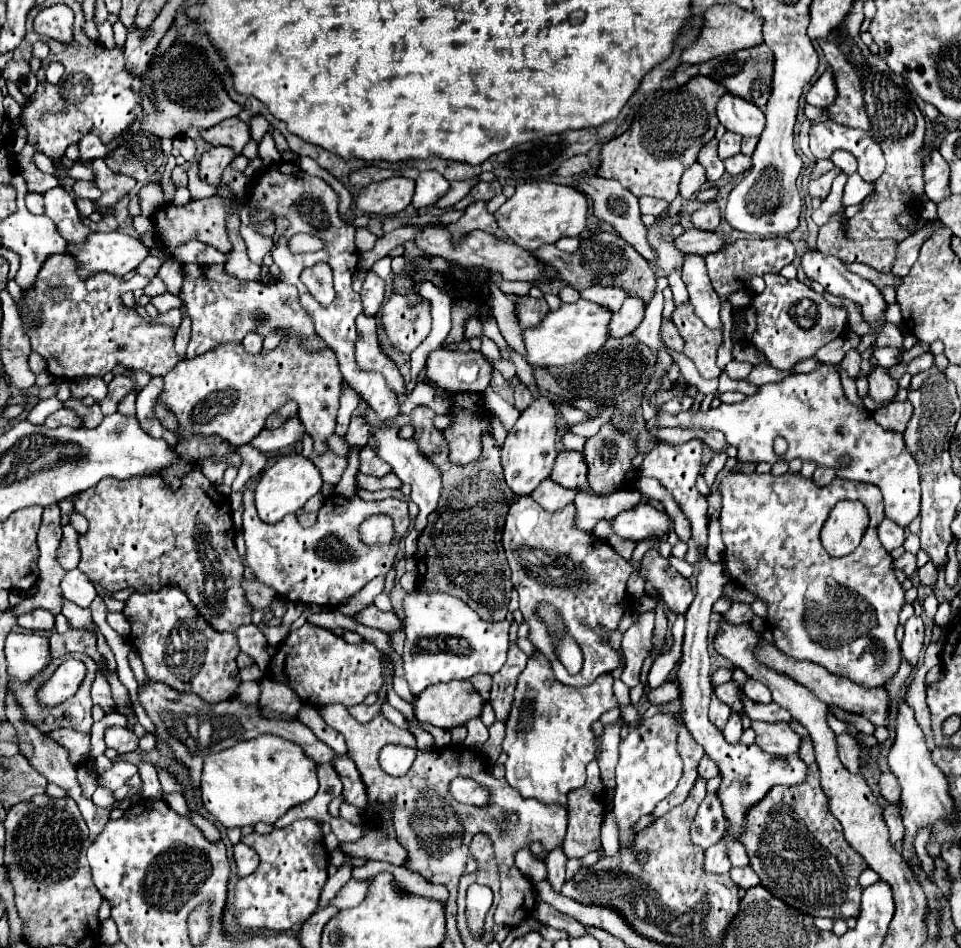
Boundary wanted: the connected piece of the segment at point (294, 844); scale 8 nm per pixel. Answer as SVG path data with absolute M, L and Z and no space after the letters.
M302 819L266 835L250 833L242 837L242 843L260 855L260 867L236 883L234 905L236 923L240 927L290 931L292 925L304 923L318 909L320 893L328 881L328 851L324 849L322 839L320 823L314 819Z

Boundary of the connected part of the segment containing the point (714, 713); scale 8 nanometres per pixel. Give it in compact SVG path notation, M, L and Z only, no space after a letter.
M710 697L710 721L712 721L718 729L722 729L722 727L726 725L730 713L732 713L732 709L730 709L726 703L720 703L720 699Z

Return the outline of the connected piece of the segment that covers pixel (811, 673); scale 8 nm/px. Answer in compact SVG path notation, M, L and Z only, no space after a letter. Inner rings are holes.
M760 641L758 647L756 647L756 657L758 661L762 661L764 665L776 669L778 673L786 673L788 677L796 679L800 685L808 687L818 699L822 699L826 705L838 705L846 711L852 711L852 713L860 713L864 715L866 719L870 719L874 725L886 725L888 721L888 693L884 687L874 687L874 689L868 689L868 687L860 687L856 683L852 683L850 679L840 679L840 675L832 675L828 671L824 671L824 667L816 665L816 663L810 663L810 661L796 661L788 655L784 655L782 651L778 651L774 645L768 645L766 641Z

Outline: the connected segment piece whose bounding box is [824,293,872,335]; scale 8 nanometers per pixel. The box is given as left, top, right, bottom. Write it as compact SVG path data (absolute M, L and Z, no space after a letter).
M824 293L824 297L826 297L830 303L838 305L838 307L844 307L844 309L848 311L848 327L850 327L854 333L858 333L858 335L862 335L862 333L872 333L870 325L868 325L868 323L864 321L864 317L860 315L860 307L858 307L856 303L846 301L846 299L840 299L840 297L834 297L834 295L830 295L830 293Z

